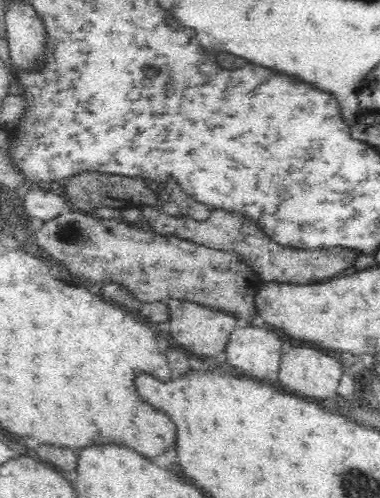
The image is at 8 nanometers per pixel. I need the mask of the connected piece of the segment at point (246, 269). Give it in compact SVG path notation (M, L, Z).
M74 209L44 222L34 238L52 262L63 262L71 274L119 282L141 302L171 298L195 302L232 314L241 326L257 318L254 298L263 281L236 252L201 246L175 235L144 231L122 219L102 219Z

